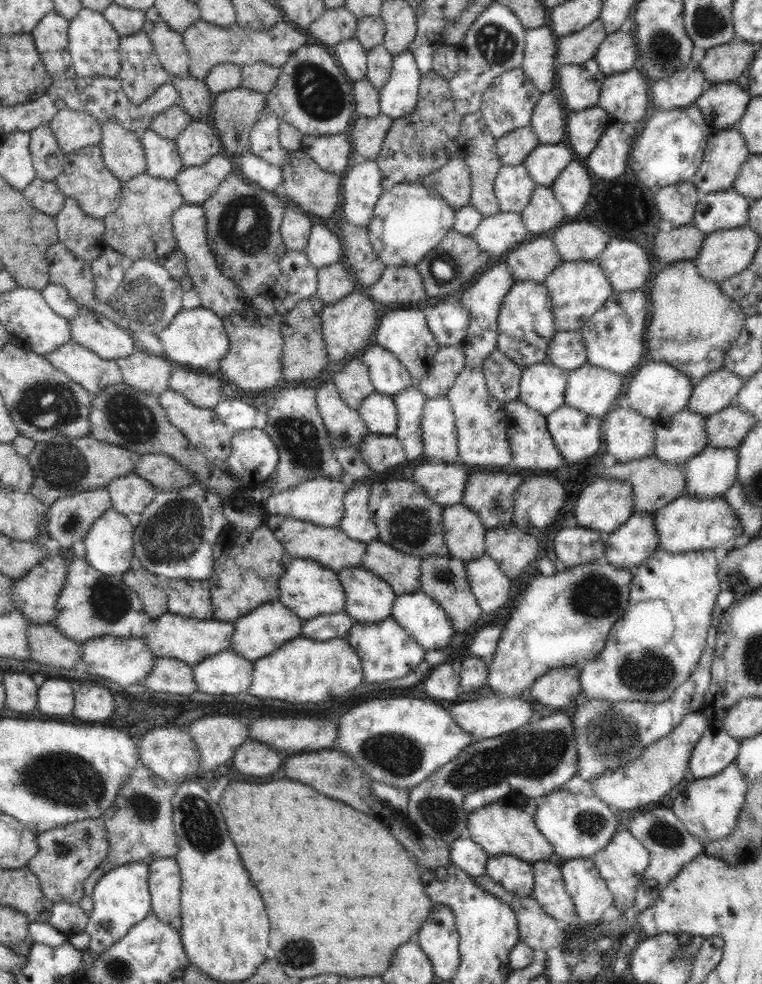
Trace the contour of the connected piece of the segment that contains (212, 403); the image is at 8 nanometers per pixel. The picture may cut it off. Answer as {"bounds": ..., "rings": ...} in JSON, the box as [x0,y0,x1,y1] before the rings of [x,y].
{"bounds":[168,368,224,409],"rings":[[[173,368],[168,379],[168,389],[183,394],[194,406],[213,409],[222,400],[224,388],[210,374],[192,374]]]}

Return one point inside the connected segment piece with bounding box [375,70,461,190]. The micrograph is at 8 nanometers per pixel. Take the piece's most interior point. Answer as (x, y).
(423, 141)

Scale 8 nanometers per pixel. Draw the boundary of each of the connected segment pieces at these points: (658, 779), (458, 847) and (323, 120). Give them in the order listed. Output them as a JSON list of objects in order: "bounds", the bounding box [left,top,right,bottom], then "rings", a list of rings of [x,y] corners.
[{"bounds":[589,712,712,810],"rings":[[[690,712],[674,727],[668,736],[648,745],[640,757],[628,761],[625,766],[615,770],[604,770],[597,778],[589,780],[594,797],[602,800],[608,807],[620,810],[643,808],[647,804],[664,801],[666,795],[684,779],[684,771],[689,768],[690,755],[698,739],[712,722],[700,714]]]},{"bounds":[449,836,489,877],"rings":[[[468,836],[454,840],[449,845],[449,854],[453,864],[470,877],[486,875],[489,854]]]},{"bounds":[265,44,355,135],"rings":[[[306,44],[290,54],[280,68],[276,85],[265,94],[265,106],[274,111],[280,122],[294,125],[302,134],[332,135],[350,131],[355,117],[353,81],[337,64],[331,49],[322,44]]]}]

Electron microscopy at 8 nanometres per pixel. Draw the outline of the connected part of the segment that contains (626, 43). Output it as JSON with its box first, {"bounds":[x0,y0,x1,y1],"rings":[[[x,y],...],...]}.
{"bounds":[593,30,638,76],"rings":[[[618,30],[607,34],[593,58],[606,76],[637,66],[638,50],[633,32],[626,33]]]}

